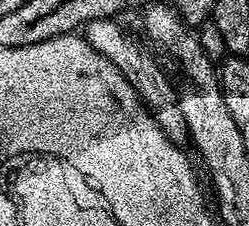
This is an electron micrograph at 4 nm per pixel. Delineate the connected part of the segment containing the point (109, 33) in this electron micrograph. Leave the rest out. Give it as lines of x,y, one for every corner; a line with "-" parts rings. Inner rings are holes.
114,18
92,20
84,27
86,42
92,44
92,48
96,48
96,52
100,52
105,58
112,60
112,64
116,64
116,68
120,68
120,72
128,80
128,84
132,84
132,88
138,93
138,99
144,103
151,116
156,120
156,124
160,124
160,128
168,138
179,144
185,143
188,131
184,112
180,110
178,103
179,91
170,83
170,78
162,71
161,64
150,55
151,47
141,37
138,39
136,35
129,34
118,22
121,21

